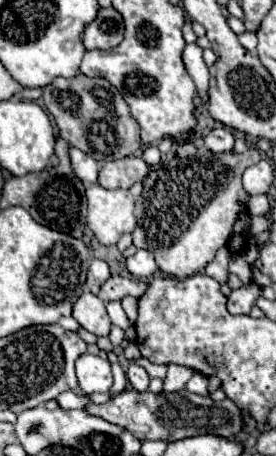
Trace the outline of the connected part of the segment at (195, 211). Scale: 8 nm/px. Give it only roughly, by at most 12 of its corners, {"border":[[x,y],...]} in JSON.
{"border":[[260,152],[176,156],[136,200],[134,246],[202,272],[248,200]]}

